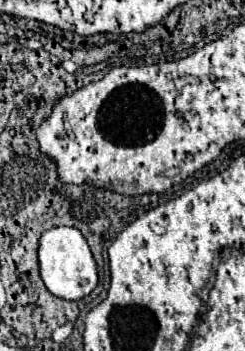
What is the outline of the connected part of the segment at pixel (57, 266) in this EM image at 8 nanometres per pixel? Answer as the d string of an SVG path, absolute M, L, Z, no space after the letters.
M51 228L39 240L39 272L47 290L63 300L81 300L99 282L97 266L87 240L77 228Z

